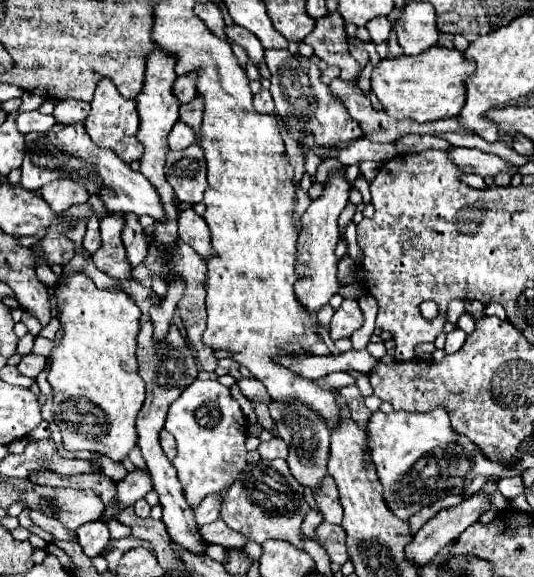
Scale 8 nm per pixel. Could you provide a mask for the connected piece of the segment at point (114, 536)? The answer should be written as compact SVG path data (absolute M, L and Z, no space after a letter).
M102 516L101 518L99 518L101 521L104 521L107 526L109 527L109 531L110 531L110 539L112 541L116 541L116 540L119 540L119 539L122 539L122 538L125 538L125 537L128 537L132 534L131 532L131 528L128 527L128 526L125 526L121 523L119 523L118 521L116 520L103 520Z

